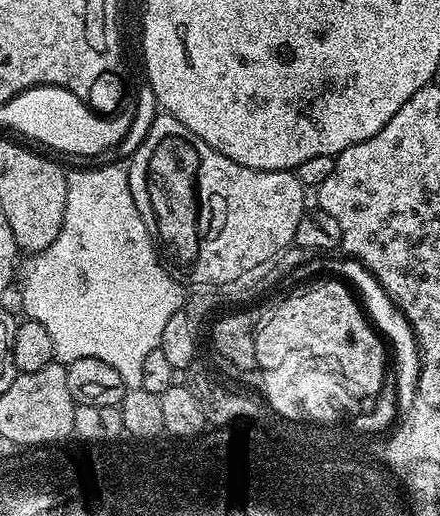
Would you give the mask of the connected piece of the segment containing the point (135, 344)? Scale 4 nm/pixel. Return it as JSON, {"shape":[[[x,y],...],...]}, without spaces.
{"shape":[[[114,164],[112,166],[99,166],[90,169],[74,169],[68,175],[67,208],[63,212],[63,226],[59,228],[59,236],[55,236],[55,240],[46,250],[42,250],[40,254],[32,255],[28,259],[29,263],[26,264],[25,271],[23,271],[24,266],[20,271],[19,286],[21,282],[21,306],[25,309],[24,317],[43,324],[43,328],[47,328],[47,332],[51,336],[51,344],[53,345],[56,361],[68,364],[84,358],[103,360],[103,364],[111,364],[111,368],[115,368],[115,372],[119,372],[119,376],[123,379],[123,384],[126,388],[140,390],[143,384],[143,360],[147,360],[147,356],[153,349],[151,349],[151,330],[149,330],[149,324],[147,324],[149,320],[147,320],[147,312],[145,312],[145,290],[143,290],[143,286],[135,286],[135,284],[165,284],[165,319],[167,320],[171,320],[169,312],[176,312],[184,307],[187,290],[182,283],[176,282],[168,270],[165,269],[162,259],[155,249],[155,242],[151,237],[151,230],[147,225],[146,215],[143,213],[143,210],[143,215],[141,215],[141,210],[137,207],[136,200],[133,199],[136,197],[135,191],[129,186],[129,175],[124,169],[121,171],[121,168],[120,165]]]}

